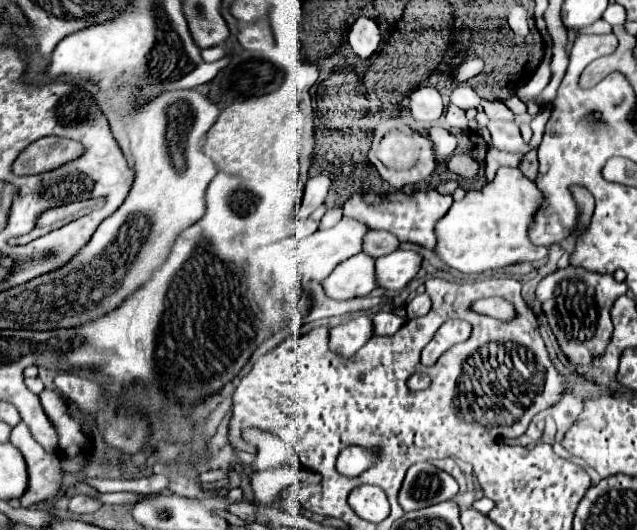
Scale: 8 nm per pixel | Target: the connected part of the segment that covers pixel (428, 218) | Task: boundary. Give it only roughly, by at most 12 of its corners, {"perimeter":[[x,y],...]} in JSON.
{"perimeter":[[352,195],[344,217],[400,243],[434,247],[434,225],[451,195]]}

